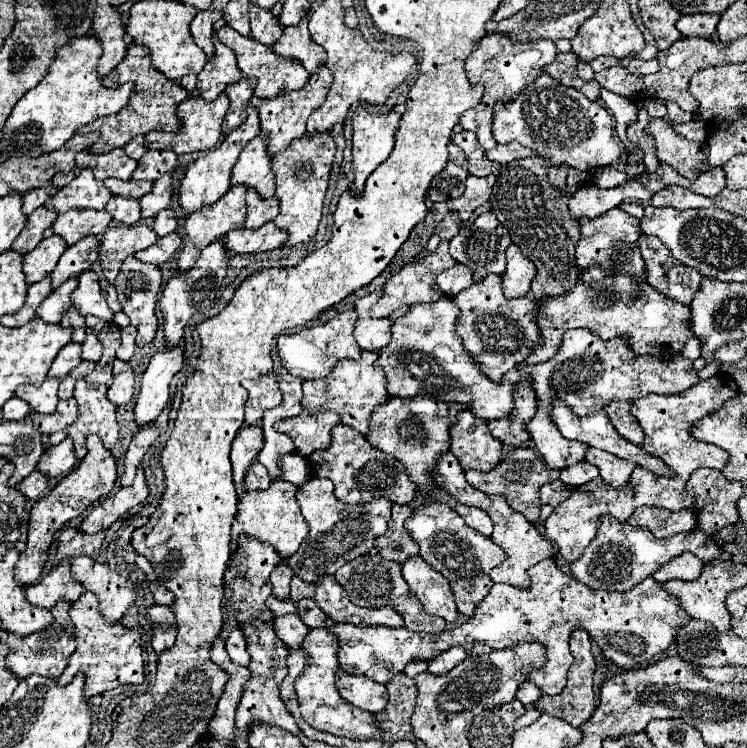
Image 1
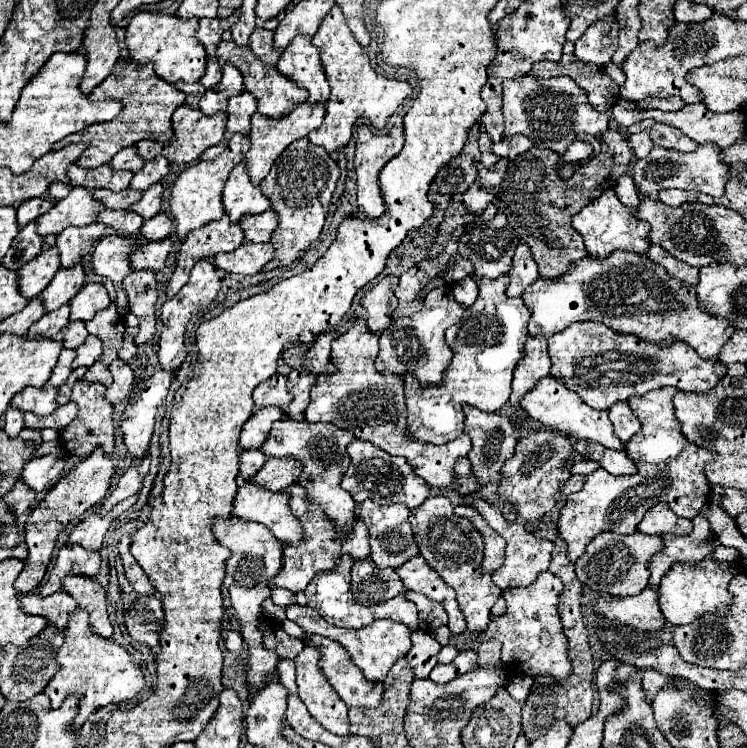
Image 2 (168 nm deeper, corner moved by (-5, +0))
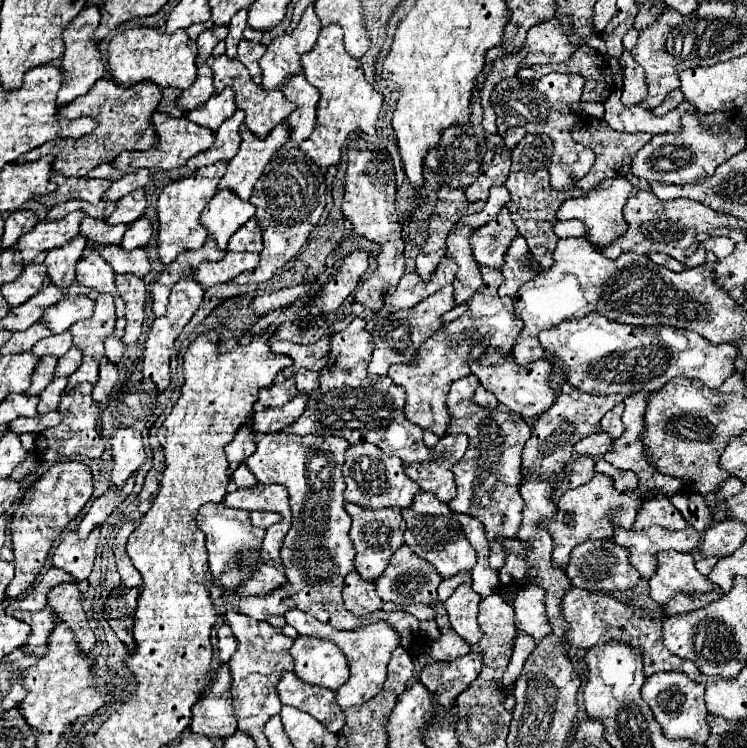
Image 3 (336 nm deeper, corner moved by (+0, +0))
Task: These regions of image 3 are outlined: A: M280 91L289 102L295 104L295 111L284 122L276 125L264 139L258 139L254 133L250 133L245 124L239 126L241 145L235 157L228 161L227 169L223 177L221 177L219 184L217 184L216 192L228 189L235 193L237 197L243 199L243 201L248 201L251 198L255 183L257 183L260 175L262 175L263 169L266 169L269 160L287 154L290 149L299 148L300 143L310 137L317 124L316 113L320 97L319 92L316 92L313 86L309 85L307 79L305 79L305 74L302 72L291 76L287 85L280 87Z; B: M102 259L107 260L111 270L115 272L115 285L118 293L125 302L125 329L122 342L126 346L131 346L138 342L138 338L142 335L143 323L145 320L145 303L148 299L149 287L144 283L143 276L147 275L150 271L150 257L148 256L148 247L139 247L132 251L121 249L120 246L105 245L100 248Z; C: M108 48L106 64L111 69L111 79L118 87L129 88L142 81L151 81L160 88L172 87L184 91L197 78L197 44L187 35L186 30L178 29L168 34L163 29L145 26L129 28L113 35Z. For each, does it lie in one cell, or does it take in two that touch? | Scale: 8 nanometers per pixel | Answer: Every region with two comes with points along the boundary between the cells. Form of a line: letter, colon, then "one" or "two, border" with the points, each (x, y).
A: two, border (283, 122), (288, 126), (289, 134), (286, 141), (274, 153), (274, 157)
B: two, border (116, 274), (134, 274), (142, 278)
C: one

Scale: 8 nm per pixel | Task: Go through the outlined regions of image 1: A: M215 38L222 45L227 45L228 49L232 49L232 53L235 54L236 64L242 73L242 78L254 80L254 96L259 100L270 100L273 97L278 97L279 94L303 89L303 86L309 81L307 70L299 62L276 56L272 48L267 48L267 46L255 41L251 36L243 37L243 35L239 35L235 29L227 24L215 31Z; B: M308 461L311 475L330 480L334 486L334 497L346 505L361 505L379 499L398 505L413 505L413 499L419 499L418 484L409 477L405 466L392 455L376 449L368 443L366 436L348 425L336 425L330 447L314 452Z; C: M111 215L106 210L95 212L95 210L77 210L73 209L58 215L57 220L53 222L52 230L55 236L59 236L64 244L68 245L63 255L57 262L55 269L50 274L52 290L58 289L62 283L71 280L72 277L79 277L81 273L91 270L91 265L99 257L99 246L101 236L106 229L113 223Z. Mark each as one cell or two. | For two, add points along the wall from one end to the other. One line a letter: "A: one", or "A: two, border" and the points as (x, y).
A: one
B: one
C: two, border (98, 238), (94, 235), (87, 235), (68, 246)

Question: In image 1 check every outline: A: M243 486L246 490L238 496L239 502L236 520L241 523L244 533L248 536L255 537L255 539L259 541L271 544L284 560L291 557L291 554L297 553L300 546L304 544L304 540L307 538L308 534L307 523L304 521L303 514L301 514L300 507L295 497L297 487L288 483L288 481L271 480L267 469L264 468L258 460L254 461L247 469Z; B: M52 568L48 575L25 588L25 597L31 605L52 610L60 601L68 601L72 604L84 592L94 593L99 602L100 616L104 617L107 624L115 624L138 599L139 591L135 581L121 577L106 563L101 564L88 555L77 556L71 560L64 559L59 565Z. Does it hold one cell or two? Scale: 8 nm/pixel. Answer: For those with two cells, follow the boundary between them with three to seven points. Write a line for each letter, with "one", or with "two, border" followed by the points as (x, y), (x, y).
A: two, border (272, 480), (264, 489), (245, 490)
B: two, border (69, 560), (71, 576), (84, 591)

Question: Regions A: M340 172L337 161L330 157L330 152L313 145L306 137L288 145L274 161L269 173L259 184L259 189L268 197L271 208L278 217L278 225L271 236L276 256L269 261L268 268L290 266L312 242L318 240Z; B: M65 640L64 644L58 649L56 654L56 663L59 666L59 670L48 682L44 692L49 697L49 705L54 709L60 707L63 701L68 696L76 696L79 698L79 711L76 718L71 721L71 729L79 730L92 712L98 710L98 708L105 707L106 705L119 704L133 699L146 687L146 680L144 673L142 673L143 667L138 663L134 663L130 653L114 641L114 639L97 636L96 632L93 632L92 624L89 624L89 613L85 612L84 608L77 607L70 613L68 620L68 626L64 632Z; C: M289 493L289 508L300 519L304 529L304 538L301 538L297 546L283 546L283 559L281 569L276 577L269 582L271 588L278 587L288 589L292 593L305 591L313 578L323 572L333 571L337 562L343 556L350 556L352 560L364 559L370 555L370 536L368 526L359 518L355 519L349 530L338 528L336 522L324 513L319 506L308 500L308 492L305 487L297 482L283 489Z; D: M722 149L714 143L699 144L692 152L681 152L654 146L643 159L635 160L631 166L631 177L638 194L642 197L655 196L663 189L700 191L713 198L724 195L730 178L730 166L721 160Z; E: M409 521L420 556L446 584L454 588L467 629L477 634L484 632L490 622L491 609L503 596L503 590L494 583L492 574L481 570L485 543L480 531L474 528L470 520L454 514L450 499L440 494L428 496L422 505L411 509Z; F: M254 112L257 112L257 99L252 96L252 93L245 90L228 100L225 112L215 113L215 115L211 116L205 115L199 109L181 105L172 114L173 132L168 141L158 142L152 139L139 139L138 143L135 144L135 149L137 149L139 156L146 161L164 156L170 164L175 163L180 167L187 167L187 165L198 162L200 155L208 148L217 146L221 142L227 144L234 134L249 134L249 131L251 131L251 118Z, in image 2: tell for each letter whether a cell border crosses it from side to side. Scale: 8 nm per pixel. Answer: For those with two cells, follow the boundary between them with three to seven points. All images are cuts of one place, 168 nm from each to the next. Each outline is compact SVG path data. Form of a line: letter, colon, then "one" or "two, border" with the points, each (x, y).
A: one
B: one
C: one
D: one
E: one
F: two, border (225, 111), (226, 124), (222, 135), (223, 141)

